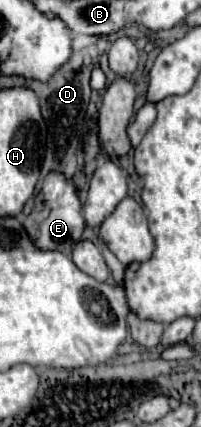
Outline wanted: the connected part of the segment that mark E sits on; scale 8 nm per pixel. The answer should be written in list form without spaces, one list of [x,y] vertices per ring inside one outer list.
[[[57,171],[47,173],[41,191],[33,199],[33,209],[27,215],[27,219],[23,221],[23,225],[37,247],[69,253],[75,247],[75,243],[81,239],[81,233],[85,229],[85,221],[81,215],[79,189],[75,187],[75,183],[69,177],[65,177],[63,173],[57,173]]]

